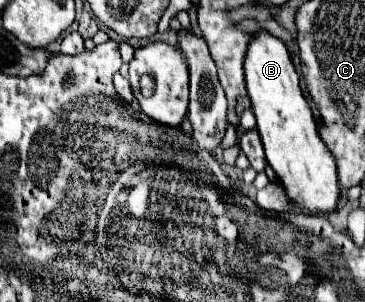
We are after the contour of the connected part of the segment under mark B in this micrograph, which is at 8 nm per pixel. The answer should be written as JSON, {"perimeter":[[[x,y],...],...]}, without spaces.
{"perimeter":[[[264,29],[254,31],[252,41],[246,47],[244,77],[258,131],[264,143],[266,161],[284,183],[288,197],[308,213],[332,211],[340,195],[336,163],[328,153],[328,147],[320,141],[316,121],[312,117],[310,105],[302,95],[300,79],[292,65],[286,43]]]}

